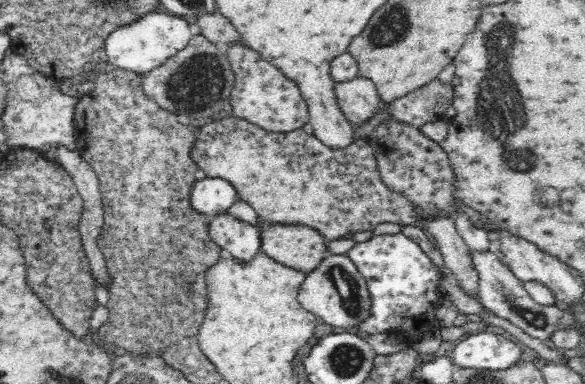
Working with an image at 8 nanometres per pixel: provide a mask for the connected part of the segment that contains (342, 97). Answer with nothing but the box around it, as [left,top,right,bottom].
[334,76,382,126]

